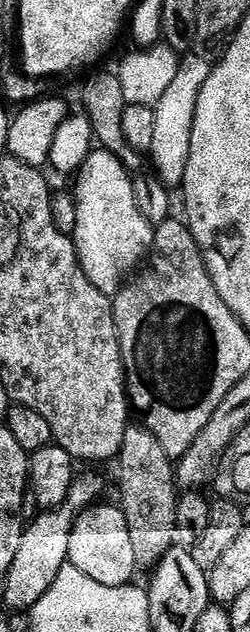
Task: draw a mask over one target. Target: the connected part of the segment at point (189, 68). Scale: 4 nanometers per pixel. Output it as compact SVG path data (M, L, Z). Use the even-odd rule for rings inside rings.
M192 52L186 53L177 63L175 80L167 92L157 101L153 111L154 131L148 157L153 157L156 177L160 178L170 188L180 187L185 181L187 172L187 156L191 156L191 128L195 120L195 108L199 100L199 92L203 84L207 84L207 76L211 69L210 63L204 62Z

